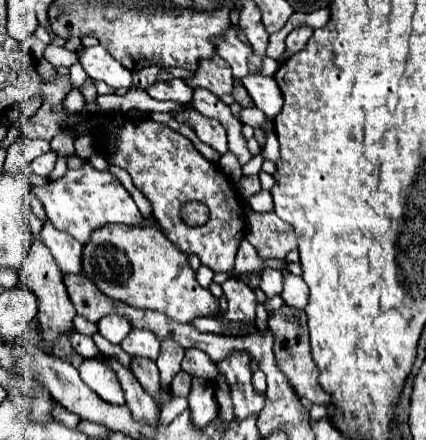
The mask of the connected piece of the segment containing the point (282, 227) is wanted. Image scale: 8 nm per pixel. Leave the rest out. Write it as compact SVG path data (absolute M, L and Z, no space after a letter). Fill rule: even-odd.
M275 213L247 215L247 241L257 249L261 259L277 257L285 259L291 249L297 249L297 237L293 227L279 219Z

